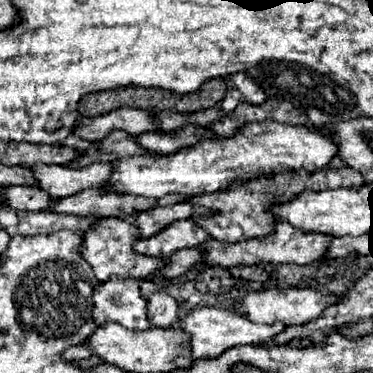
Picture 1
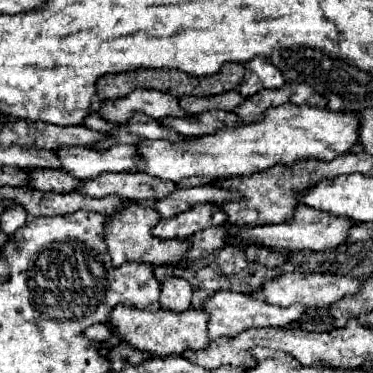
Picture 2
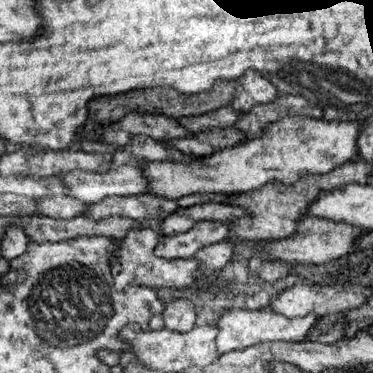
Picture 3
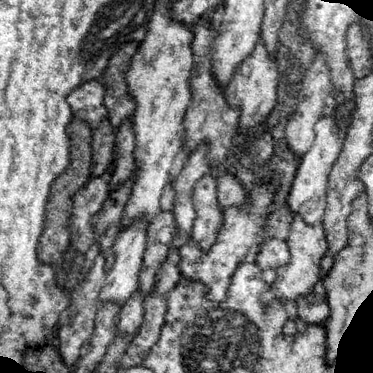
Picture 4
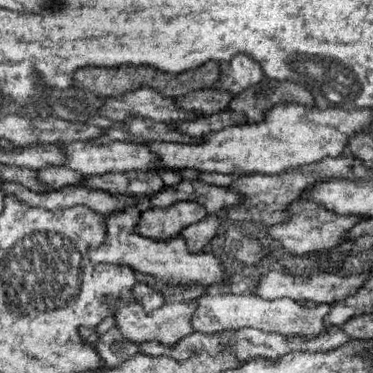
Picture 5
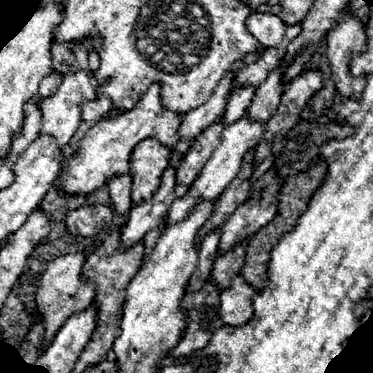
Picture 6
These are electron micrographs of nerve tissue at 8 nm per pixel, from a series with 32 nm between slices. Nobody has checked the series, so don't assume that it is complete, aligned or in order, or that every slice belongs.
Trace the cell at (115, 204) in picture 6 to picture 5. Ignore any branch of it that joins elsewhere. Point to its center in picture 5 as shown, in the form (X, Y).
(198, 238)

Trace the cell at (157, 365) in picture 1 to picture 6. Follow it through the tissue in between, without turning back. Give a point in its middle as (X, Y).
(61, 113)

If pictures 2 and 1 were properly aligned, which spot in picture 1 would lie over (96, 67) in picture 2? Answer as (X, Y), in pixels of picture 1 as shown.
(78, 86)

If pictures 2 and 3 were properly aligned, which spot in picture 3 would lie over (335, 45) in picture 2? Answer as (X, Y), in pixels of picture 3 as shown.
(325, 55)

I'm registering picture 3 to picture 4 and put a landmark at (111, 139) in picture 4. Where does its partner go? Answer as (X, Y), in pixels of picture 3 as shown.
(226, 126)

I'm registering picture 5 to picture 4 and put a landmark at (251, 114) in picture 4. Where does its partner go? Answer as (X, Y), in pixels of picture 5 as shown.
(276, 233)

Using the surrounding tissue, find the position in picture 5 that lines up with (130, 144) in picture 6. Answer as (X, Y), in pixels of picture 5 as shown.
(159, 249)

